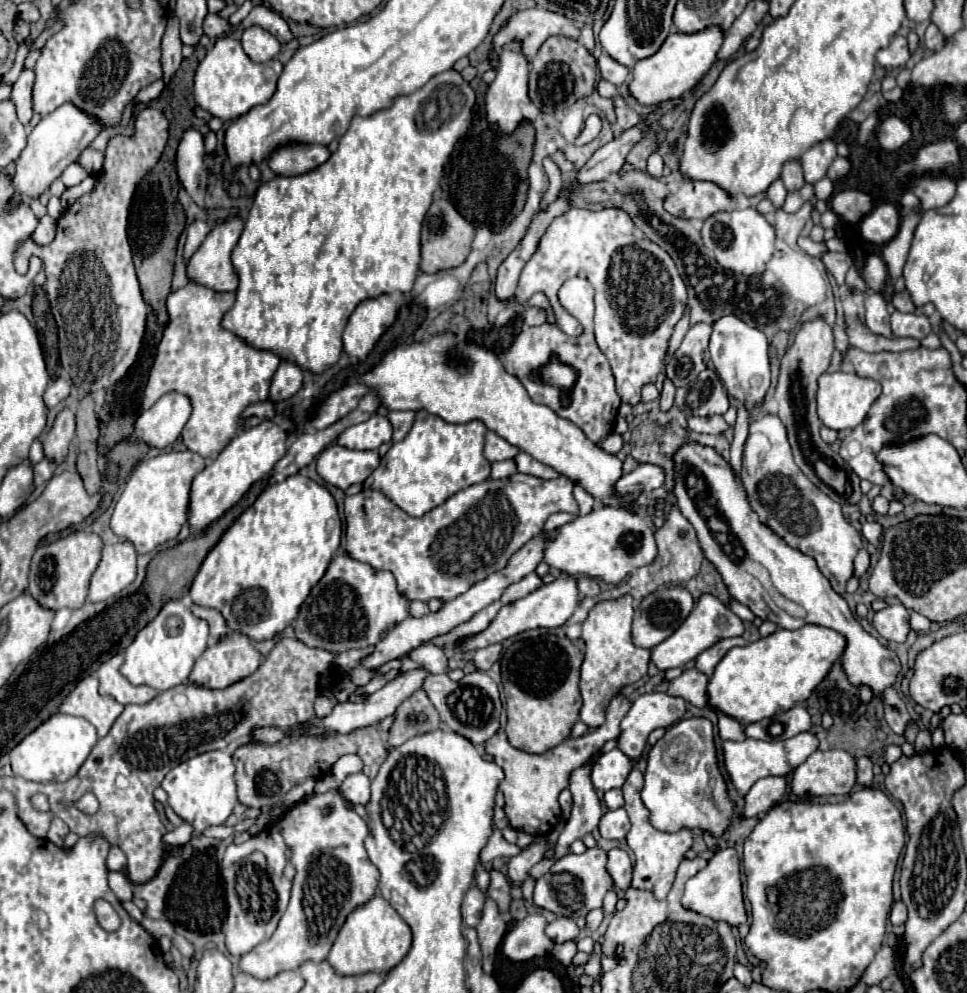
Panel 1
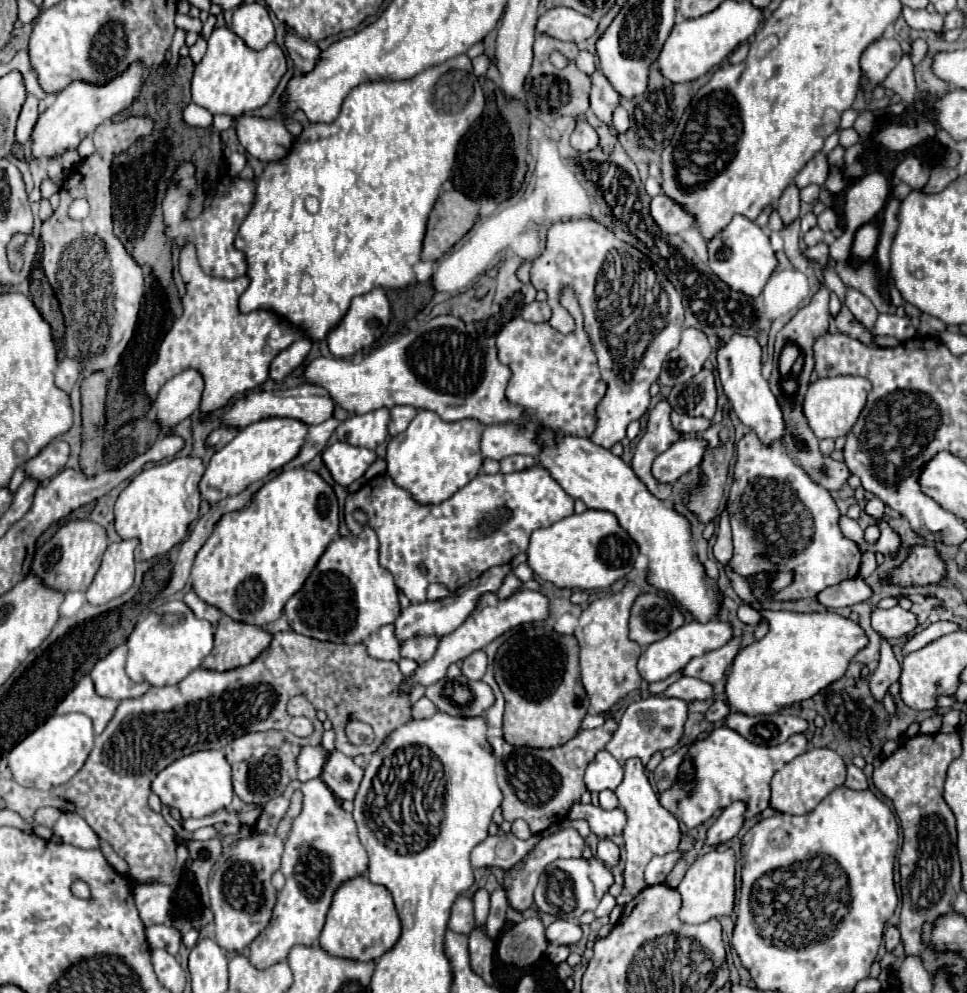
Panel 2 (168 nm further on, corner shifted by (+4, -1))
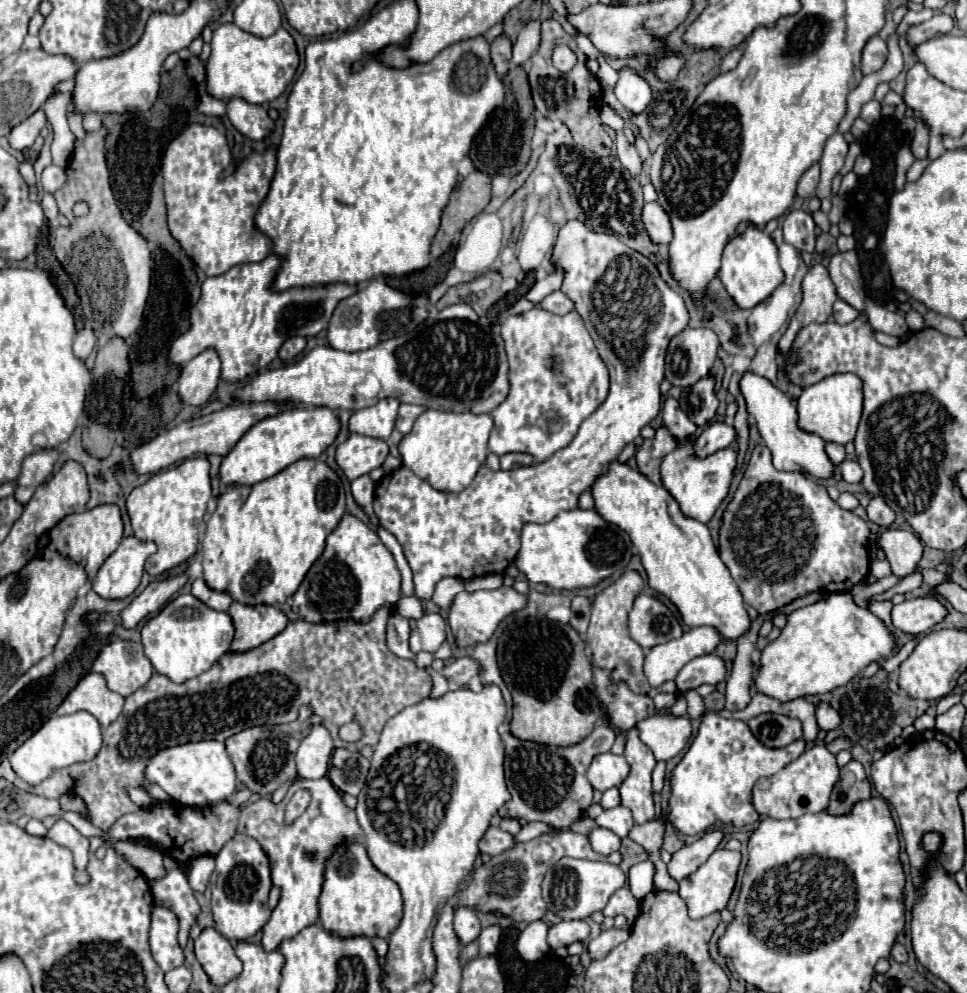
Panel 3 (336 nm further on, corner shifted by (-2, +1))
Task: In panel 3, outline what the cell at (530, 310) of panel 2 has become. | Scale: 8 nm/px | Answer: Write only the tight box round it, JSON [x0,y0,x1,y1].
[540,291,574,315]

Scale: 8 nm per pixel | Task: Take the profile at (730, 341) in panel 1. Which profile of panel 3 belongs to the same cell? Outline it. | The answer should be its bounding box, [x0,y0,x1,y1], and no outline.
[740,373,838,479]

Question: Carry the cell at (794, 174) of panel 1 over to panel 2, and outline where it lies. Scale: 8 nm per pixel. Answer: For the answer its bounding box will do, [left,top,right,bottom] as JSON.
[776,183,800,223]

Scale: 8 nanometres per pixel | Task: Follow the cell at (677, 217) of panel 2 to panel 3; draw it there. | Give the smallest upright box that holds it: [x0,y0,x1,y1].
[642,203,672,243]

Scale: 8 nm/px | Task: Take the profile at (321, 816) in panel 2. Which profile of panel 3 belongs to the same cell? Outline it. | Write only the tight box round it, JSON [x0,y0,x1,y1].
[238,777,362,951]

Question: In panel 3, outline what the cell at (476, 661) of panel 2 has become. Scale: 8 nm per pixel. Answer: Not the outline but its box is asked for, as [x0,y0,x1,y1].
[442,657,478,687]

